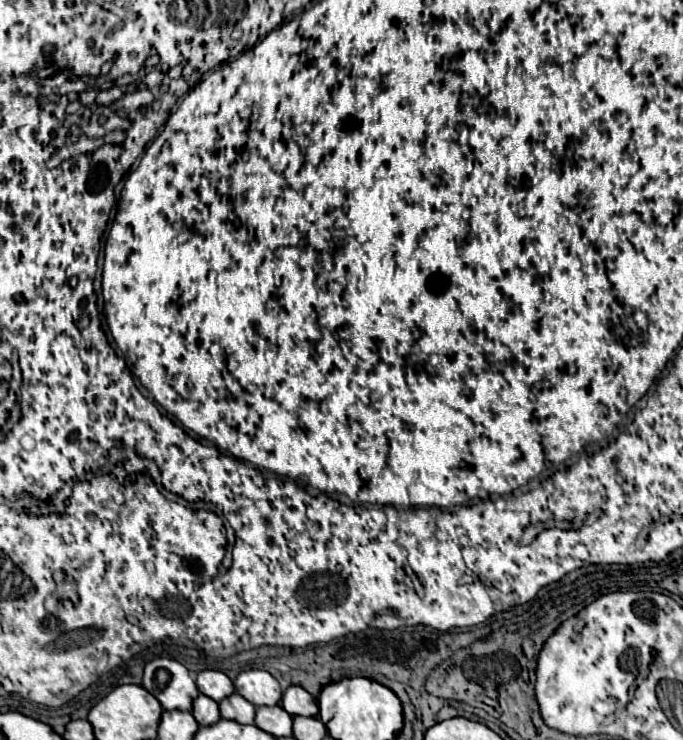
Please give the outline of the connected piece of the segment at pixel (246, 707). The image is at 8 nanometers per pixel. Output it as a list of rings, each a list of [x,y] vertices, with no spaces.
[[[232,694],[230,698],[224,698],[220,702],[220,714],[226,720],[234,720],[238,724],[254,724],[254,716],[256,716],[256,708],[244,700],[240,694]]]

